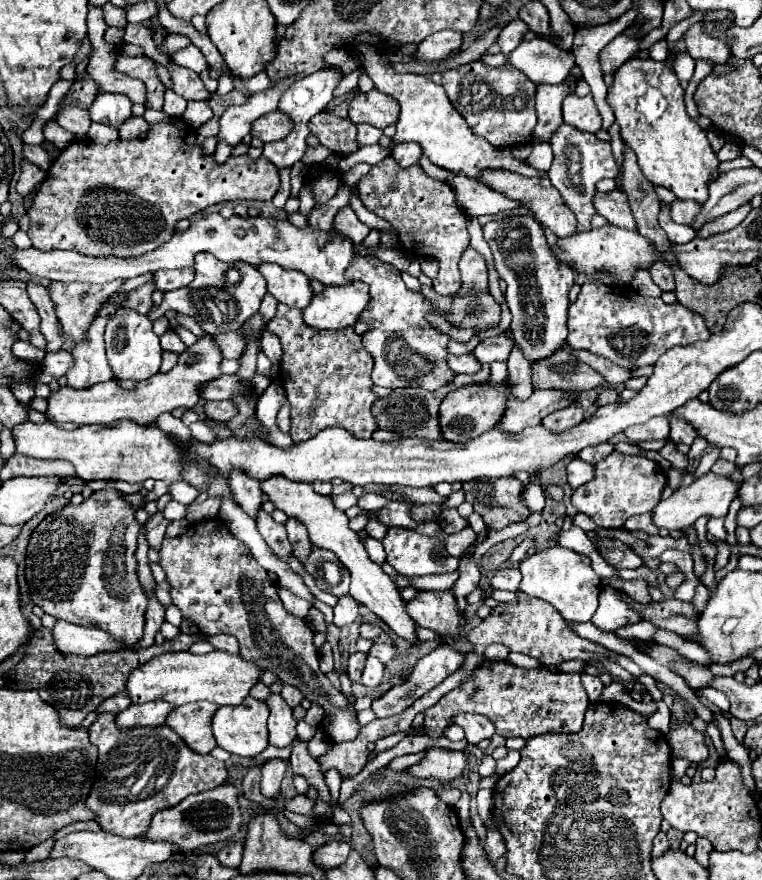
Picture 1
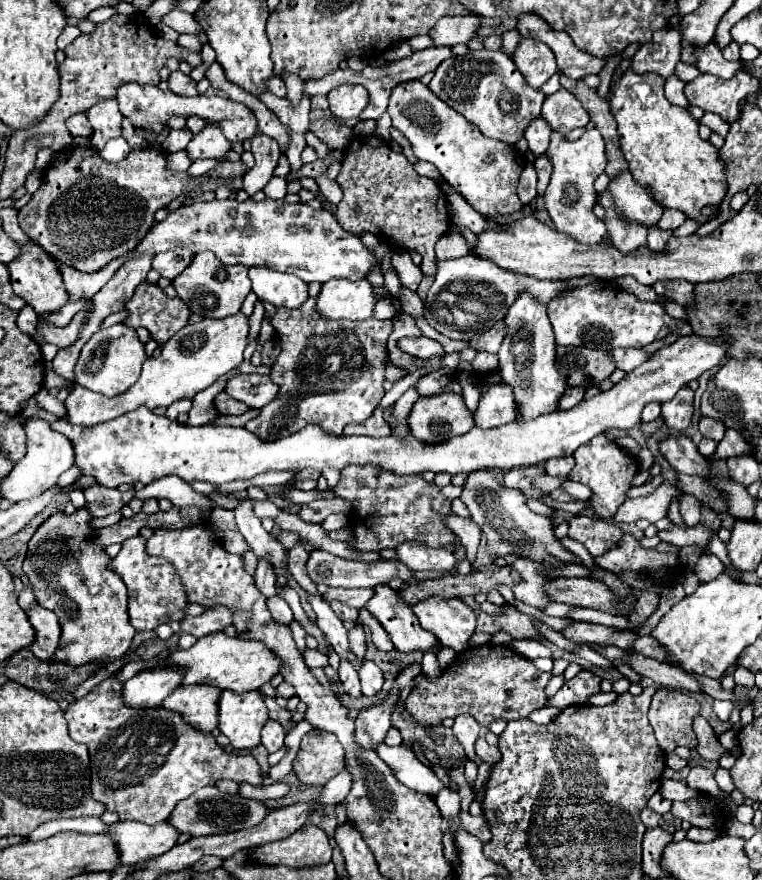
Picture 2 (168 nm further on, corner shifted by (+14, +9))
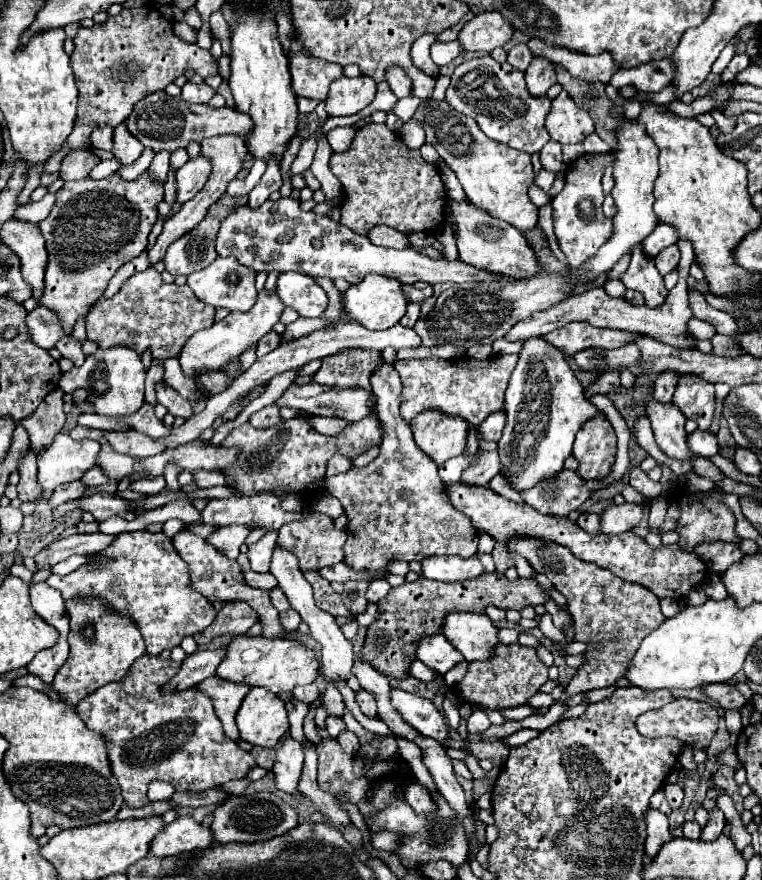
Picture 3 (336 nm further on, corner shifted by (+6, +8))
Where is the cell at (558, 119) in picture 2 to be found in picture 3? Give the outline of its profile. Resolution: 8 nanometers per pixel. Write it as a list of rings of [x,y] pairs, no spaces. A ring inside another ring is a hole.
[[[562,90],[552,100],[552,110],[546,118],[546,130],[550,132],[550,138],[560,144],[576,144],[594,132],[594,120],[590,120],[590,114],[578,108],[576,102],[570,100],[570,94]]]

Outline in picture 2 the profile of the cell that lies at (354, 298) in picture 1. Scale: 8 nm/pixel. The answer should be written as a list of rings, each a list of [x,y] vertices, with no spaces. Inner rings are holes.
[[[332,279],[322,285],[316,307],[326,319],[368,319],[374,313],[376,301],[368,281]]]

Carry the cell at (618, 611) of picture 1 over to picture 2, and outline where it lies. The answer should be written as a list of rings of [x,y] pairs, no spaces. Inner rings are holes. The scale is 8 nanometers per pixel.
[[[552,603],[552,605],[546,605],[546,607],[542,609],[542,613],[544,613],[544,615],[550,615],[550,617],[566,617],[570,609],[572,609],[570,605],[560,605],[560,603]]]

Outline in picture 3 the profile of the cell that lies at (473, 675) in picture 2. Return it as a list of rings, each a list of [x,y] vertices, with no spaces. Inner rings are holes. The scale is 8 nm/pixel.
[[[498,644],[490,660],[484,662],[476,660],[468,664],[468,672],[464,674],[462,682],[454,686],[454,694],[460,702],[468,702],[472,706],[504,710],[504,708],[516,708],[526,704],[536,692],[540,692],[540,686],[546,680],[548,680],[548,668],[538,660],[534,648],[526,648],[520,644],[512,644],[512,646]]]

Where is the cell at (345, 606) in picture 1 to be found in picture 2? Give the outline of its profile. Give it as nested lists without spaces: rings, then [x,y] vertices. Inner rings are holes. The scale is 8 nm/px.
[[[370,587],[370,589],[328,589],[324,597],[326,597],[326,601],[338,599],[338,601],[342,601],[346,605],[362,609],[370,601],[372,595],[374,595],[374,589]]]

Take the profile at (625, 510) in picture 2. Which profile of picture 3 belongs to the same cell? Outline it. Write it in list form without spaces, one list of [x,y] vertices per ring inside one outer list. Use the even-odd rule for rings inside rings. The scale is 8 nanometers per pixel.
[[[612,504],[602,512],[602,532],[606,534],[622,534],[632,530],[644,518],[644,508],[640,504]]]

